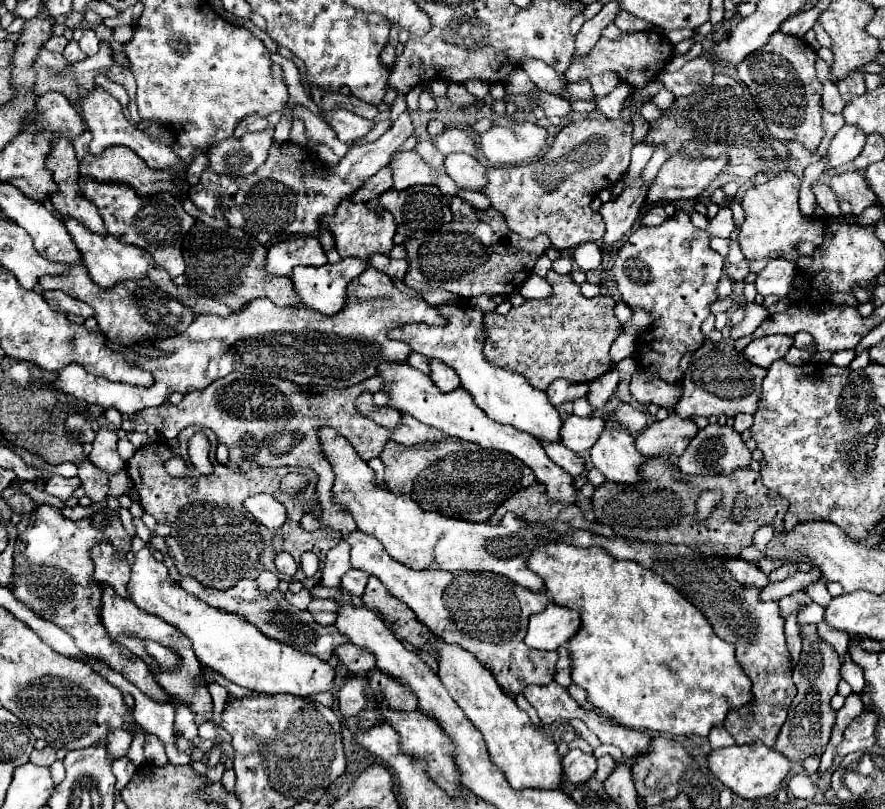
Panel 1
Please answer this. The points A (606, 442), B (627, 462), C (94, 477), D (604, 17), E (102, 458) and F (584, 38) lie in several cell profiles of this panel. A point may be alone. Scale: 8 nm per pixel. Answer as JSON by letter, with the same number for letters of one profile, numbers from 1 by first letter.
{"A":1,"B":1,"C":2,"D":3,"E":4,"F":3}

